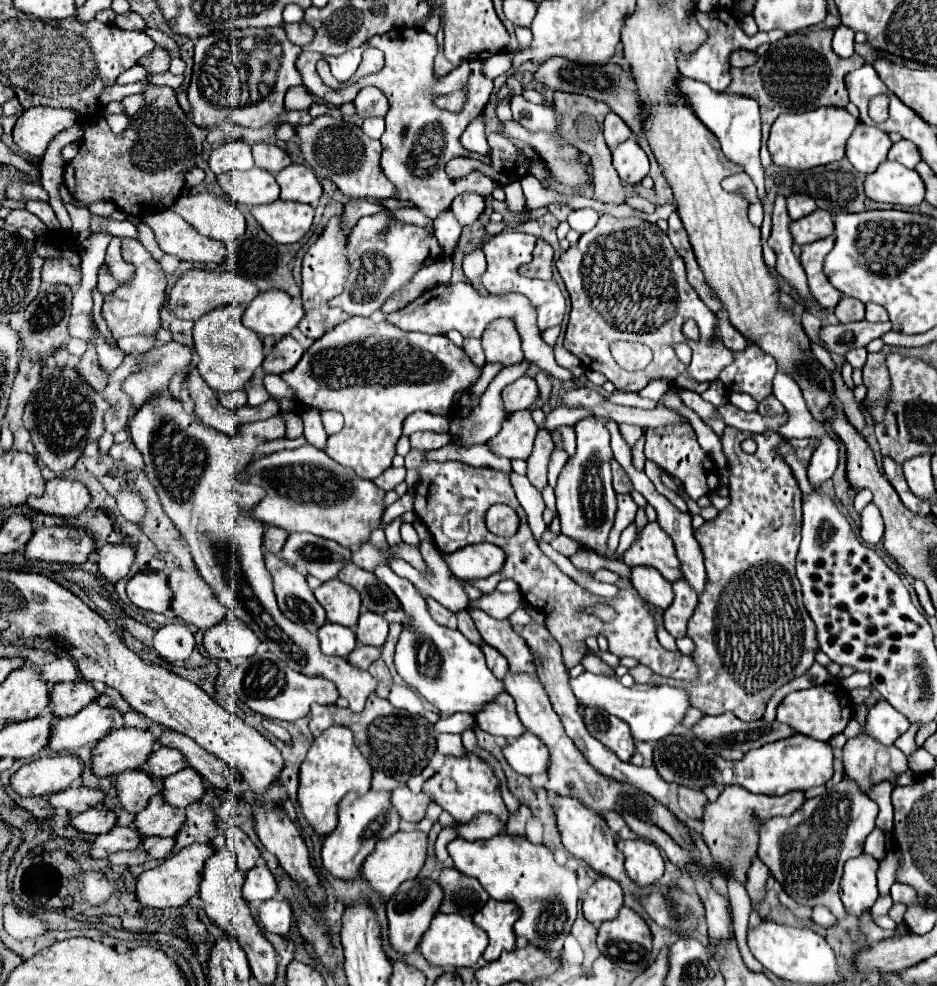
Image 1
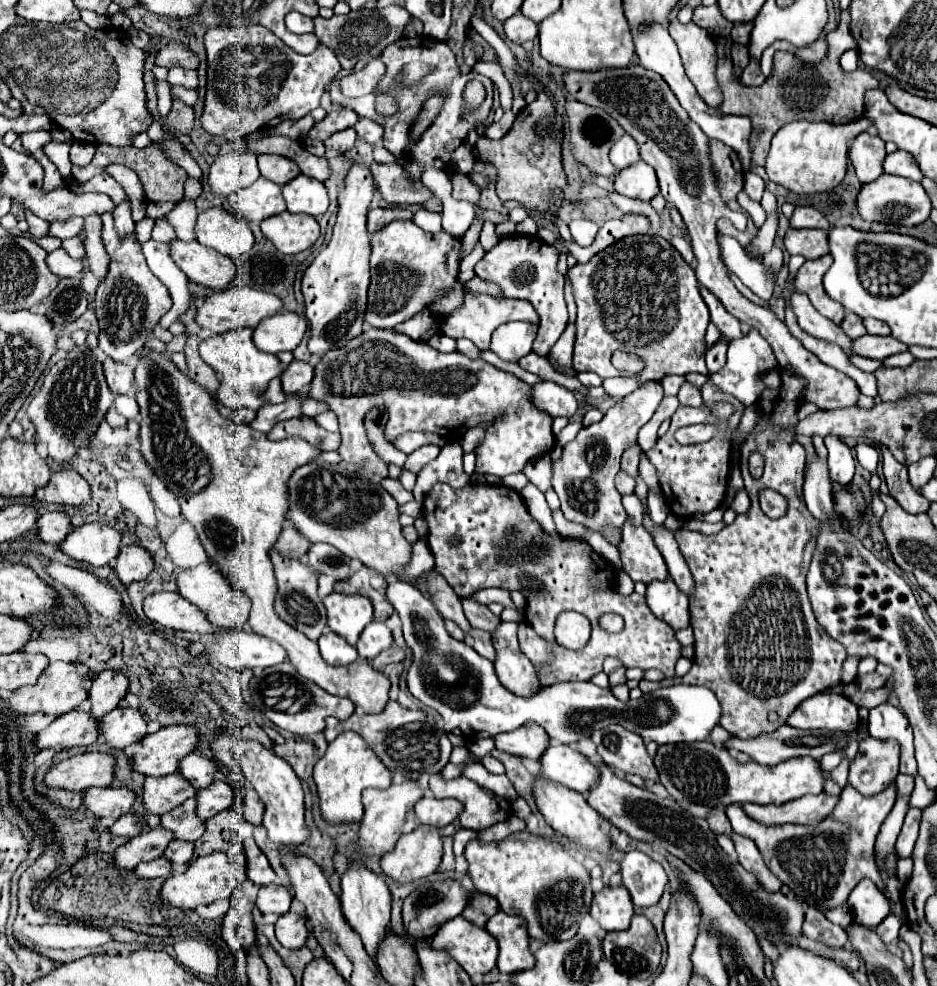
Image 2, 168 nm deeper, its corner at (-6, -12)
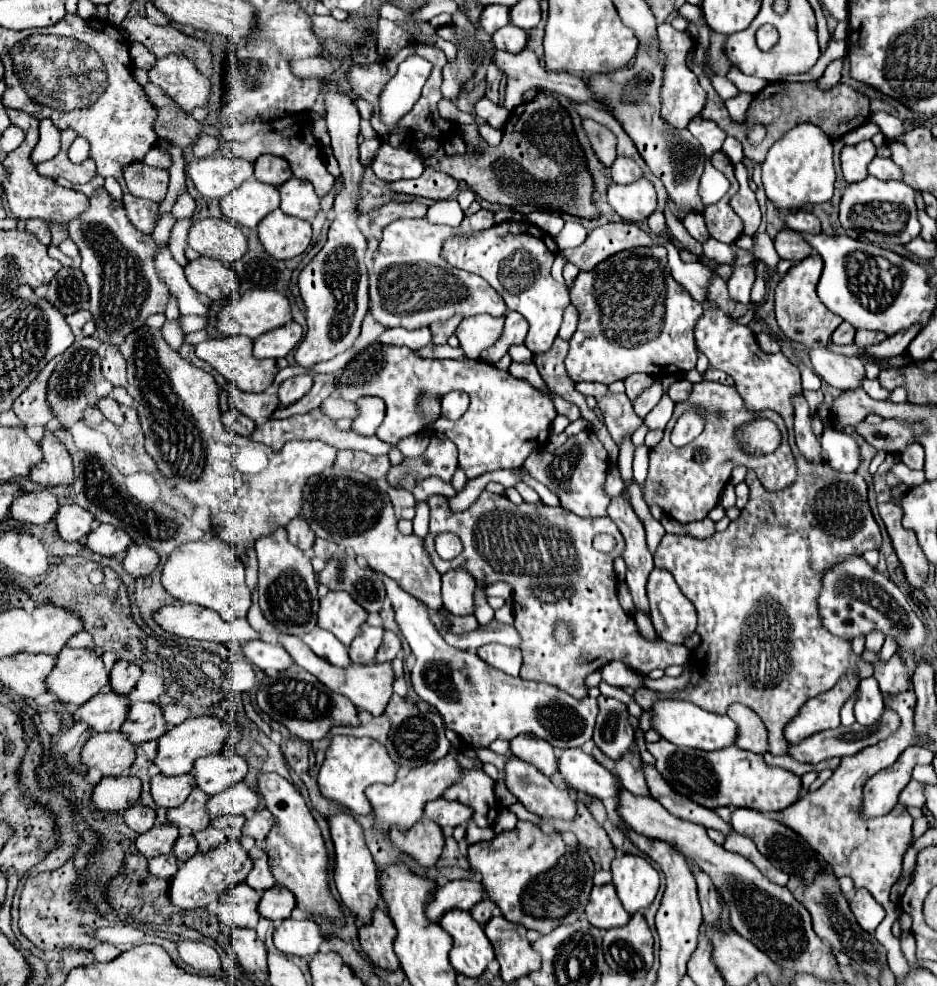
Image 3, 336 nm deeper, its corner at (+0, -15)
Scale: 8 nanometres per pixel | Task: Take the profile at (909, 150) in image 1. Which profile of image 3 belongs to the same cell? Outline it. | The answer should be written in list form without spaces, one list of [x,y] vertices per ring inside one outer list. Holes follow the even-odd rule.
[[[875,157],[869,163],[869,175],[877,179],[901,179],[903,177],[901,169],[891,159],[883,159],[883,157]]]

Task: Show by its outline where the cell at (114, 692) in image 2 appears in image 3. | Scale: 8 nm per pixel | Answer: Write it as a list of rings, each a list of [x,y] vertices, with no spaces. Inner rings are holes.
[[[121,659],[115,663],[115,667],[111,671],[111,687],[119,695],[127,695],[135,687],[139,677],[141,677],[141,667],[131,661]]]

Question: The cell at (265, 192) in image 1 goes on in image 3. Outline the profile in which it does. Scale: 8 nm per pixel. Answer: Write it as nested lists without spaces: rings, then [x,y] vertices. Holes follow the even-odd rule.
[[[255,177],[243,181],[237,189],[229,191],[221,199],[223,213],[243,227],[255,229],[257,223],[279,207],[279,191],[273,185],[265,185]]]

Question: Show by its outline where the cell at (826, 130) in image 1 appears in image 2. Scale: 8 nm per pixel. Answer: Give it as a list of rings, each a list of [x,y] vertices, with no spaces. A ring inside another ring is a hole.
[[[865,116],[847,124],[805,122],[805,120],[785,124],[771,140],[771,150],[765,164],[769,180],[797,194],[815,194],[833,190],[845,176],[849,144],[869,126],[871,120],[867,120]]]

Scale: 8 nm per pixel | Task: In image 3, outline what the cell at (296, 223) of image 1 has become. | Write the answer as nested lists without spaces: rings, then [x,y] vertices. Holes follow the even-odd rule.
[[[277,209],[259,223],[259,239],[271,257],[293,259],[309,247],[311,225]]]

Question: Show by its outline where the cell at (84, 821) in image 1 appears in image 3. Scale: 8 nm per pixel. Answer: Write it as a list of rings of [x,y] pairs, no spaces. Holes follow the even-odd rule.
[[[137,801],[133,807],[129,807],[129,809],[125,811],[123,821],[125,821],[133,831],[145,833],[145,831],[149,831],[149,829],[155,825],[155,817],[157,817],[155,809],[145,807],[145,805],[141,805],[141,801]]]

